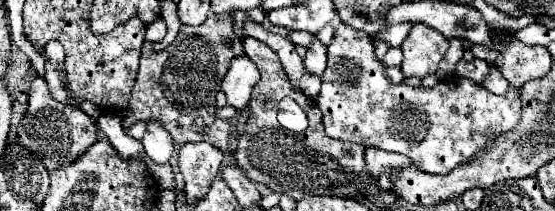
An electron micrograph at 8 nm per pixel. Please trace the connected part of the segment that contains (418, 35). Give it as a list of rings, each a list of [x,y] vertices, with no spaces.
[[[414,24],[400,48],[404,52],[402,72],[406,76],[424,78],[436,72],[438,62],[444,58],[448,50],[448,38],[436,32],[434,28]]]

